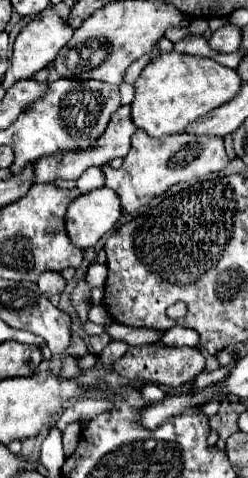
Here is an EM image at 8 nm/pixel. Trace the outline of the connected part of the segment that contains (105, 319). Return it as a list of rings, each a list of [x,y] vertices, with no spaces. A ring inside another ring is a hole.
[[[92,306],[90,312],[88,312],[88,318],[96,324],[102,324],[102,326],[110,326],[112,324],[112,316],[106,312],[106,308],[100,308],[100,306]]]

